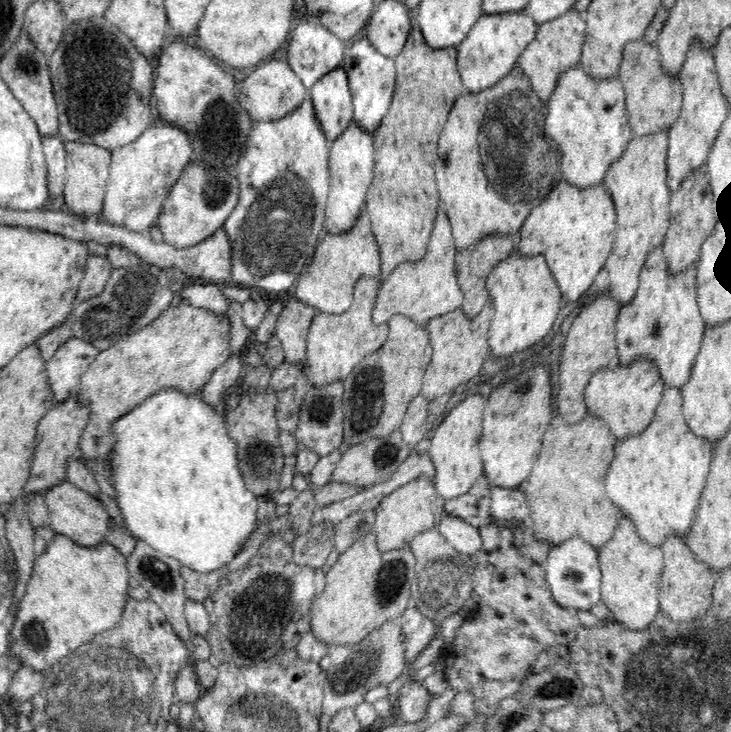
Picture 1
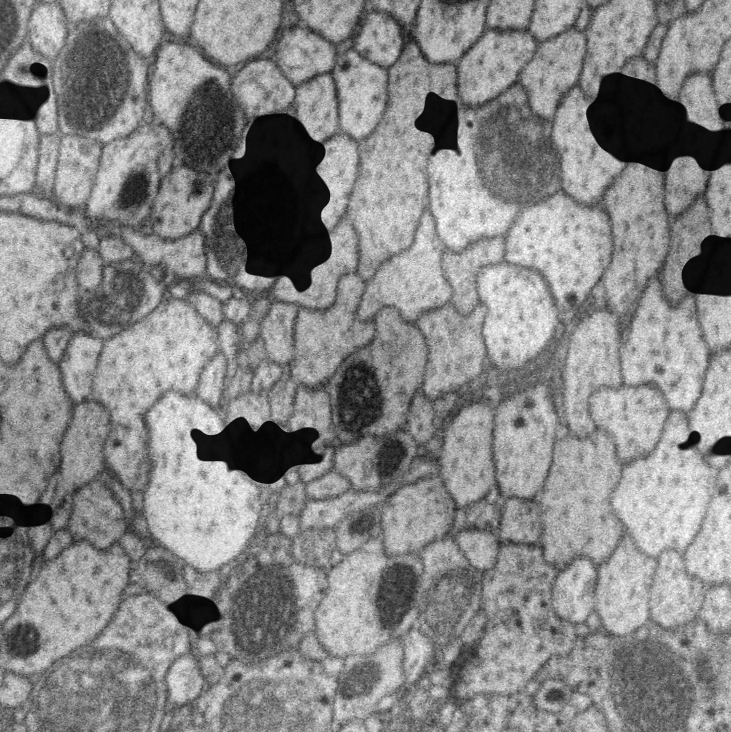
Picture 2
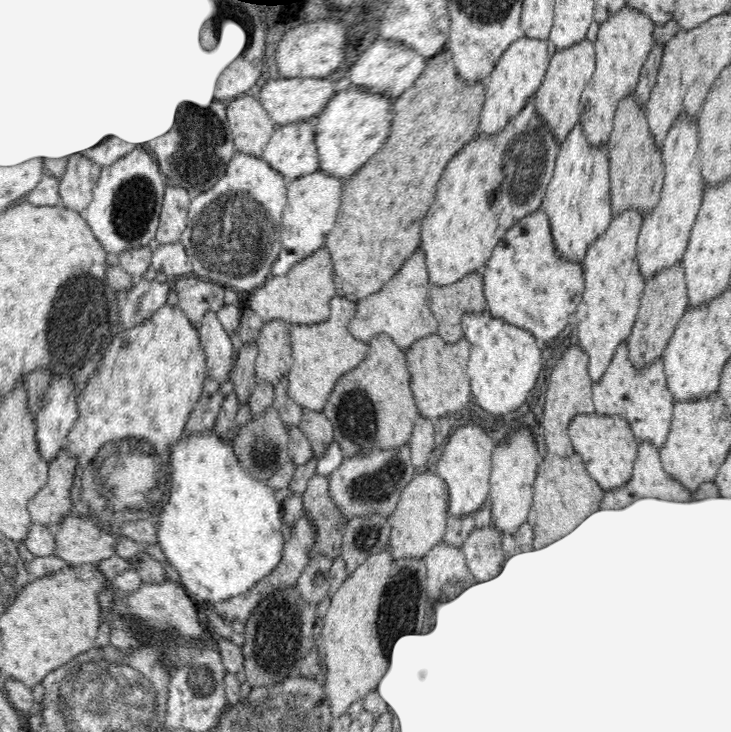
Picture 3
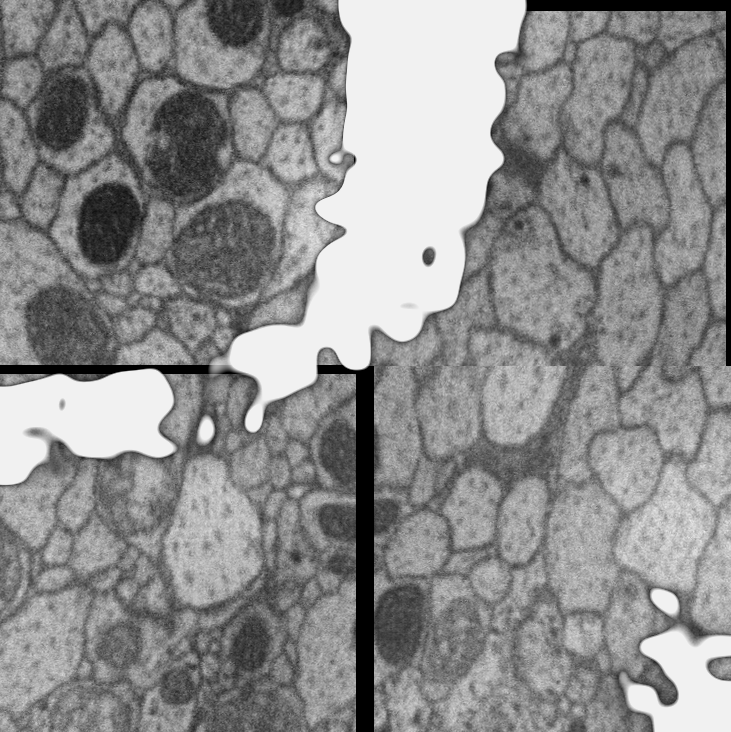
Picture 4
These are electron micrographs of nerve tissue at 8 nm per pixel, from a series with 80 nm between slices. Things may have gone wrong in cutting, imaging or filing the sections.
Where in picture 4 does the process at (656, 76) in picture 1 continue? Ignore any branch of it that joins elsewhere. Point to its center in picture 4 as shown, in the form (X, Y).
(637, 191)

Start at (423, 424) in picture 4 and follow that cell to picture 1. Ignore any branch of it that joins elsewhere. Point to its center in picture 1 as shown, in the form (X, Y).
(459, 355)

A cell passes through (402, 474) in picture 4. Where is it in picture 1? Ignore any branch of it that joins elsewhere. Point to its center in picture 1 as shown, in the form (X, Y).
(377, 394)

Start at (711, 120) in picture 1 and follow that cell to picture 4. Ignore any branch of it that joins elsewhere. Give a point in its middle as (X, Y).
(678, 252)

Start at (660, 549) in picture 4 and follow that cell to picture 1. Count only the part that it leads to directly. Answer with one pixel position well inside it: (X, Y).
(656, 480)

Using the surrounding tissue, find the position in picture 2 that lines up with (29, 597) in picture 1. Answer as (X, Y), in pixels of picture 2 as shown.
(32, 597)

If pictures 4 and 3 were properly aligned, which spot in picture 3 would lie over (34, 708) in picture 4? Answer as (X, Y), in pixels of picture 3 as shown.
(50, 683)

